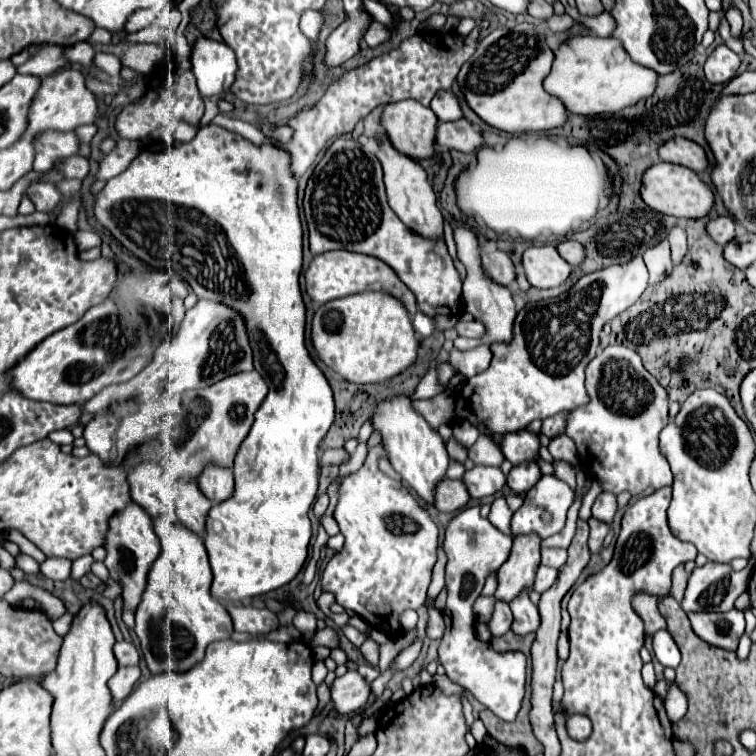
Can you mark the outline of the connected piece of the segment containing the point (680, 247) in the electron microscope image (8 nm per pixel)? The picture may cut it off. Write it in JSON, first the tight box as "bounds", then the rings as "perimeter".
{"bounds":[669,223,687,263],"perimeter":[[[683,223],[675,225],[669,231],[669,243],[671,243],[671,257],[673,257],[673,261],[675,263],[681,263],[681,259],[687,253],[687,233],[685,233]]]}

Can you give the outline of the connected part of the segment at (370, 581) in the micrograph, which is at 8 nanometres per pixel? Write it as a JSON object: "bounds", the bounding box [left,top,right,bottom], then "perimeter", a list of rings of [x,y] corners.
{"bounds":[321,469,437,639],"perimeter":[[[359,469],[349,477],[341,479],[341,499],[335,509],[335,519],[345,537],[345,545],[327,563],[321,589],[335,595],[335,601],[345,609],[355,611],[371,627],[385,631],[389,637],[397,639],[403,635],[399,617],[405,609],[419,609],[427,597],[427,587],[431,583],[431,569],[437,559],[437,525],[429,511],[423,509],[407,487],[387,477],[379,469]]]}

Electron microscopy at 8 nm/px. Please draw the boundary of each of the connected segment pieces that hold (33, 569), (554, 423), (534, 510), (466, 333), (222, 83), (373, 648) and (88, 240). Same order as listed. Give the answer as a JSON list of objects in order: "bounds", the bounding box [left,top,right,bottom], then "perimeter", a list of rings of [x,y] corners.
[{"bounds":[17,553,39,575],"perimeter":[[[23,553],[17,557],[17,567],[19,567],[23,573],[27,573],[27,575],[39,573],[39,563],[37,563],[33,557],[23,555]]]},{"bounds":[541,411,567,437],"perimeter":[[[567,411],[565,413],[557,413],[553,417],[547,417],[543,419],[543,425],[541,425],[541,433],[547,435],[547,437],[555,437],[559,433],[563,433],[563,427],[565,427],[565,419],[567,419]]]},{"bounds":[511,475,575,539],"perimeter":[[[543,475],[537,481],[537,485],[533,485],[533,489],[527,491],[527,497],[525,497],[525,503],[521,505],[521,509],[515,511],[515,515],[511,519],[511,529],[515,531],[515,535],[535,531],[541,535],[541,539],[559,533],[565,527],[567,509],[573,503],[573,497],[575,497],[575,493],[565,481],[557,479],[555,475]]]},{"bounds":[455,321,485,337],"perimeter":[[[459,321],[455,325],[455,329],[457,329],[457,335],[461,335],[461,337],[481,337],[485,333],[485,327],[477,321],[469,321],[469,323]]]},{"bounds":[191,39,235,97],"perimeter":[[[199,39],[195,43],[191,65],[203,97],[213,97],[229,91],[235,81],[235,53],[227,45],[221,45],[213,39]]]},{"bounds":[359,639,379,667],"perimeter":[[[368,639],[368,644],[363,644],[359,650],[366,661],[369,661],[373,667],[377,665],[377,661],[379,661],[379,645],[377,643],[373,643],[373,641]]]},{"bounds":[75,231,101,251],"perimeter":[[[77,231],[75,241],[77,241],[79,251],[85,251],[85,249],[101,245],[101,239],[99,239],[99,235],[95,231]]]}]

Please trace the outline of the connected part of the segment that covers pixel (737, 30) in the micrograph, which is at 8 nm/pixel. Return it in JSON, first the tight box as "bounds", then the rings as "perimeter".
{"bounds":[727,9,743,39],"perimeter":[[[729,9],[727,11],[727,21],[729,21],[729,25],[731,25],[731,35],[735,37],[735,39],[739,39],[741,37],[741,27],[743,27],[743,21],[741,21],[741,13],[739,13],[739,9]]]}

